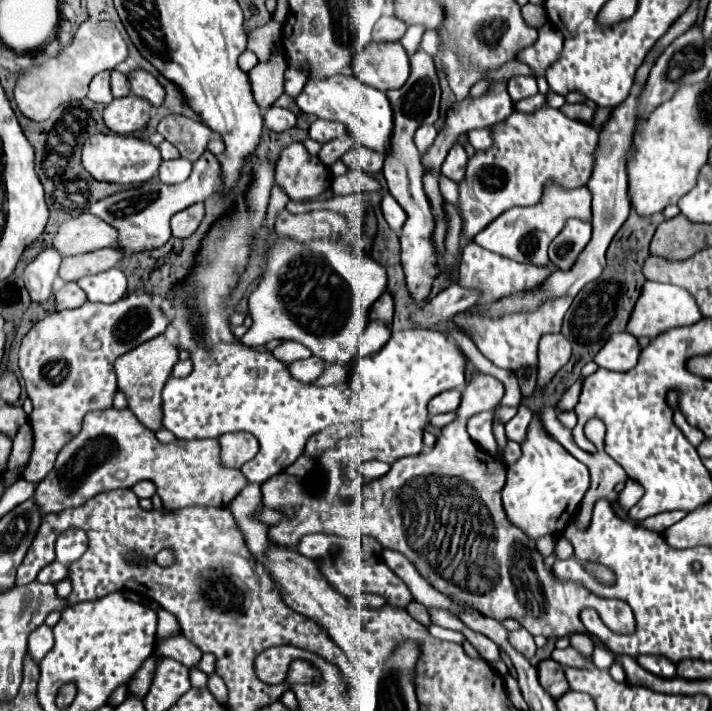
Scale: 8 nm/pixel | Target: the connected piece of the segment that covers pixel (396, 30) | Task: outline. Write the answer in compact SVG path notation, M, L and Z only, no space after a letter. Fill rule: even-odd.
M382 17L376 23L376 31L374 31L374 41L400 41L406 33L408 25L398 19L398 17Z

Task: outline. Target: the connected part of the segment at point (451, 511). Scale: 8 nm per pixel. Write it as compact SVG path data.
M476 373L472 381L466 385L466 389L462 391L462 403L456 411L456 419L442 429L442 435L438 437L436 445L428 453L418 453L412 457L398 459L384 477L362 483L366 533L374 537L382 547L406 555L412 561L412 565L418 569L418 573L436 591L448 595L456 605L470 607L482 613L484 617L492 617L492 619L514 617L532 635L560 639L572 633L586 633L578 617L584 607L594 607L600 613L602 621L612 631L616 633L632 631L634 627L632 609L624 601L608 603L606 599L596 597L580 583L556 579L552 569L544 567L544 557L552 555L556 549L556 541L558 541L556 535L546 535L534 541L522 529L514 527L508 521L500 499L500 491L506 481L506 469L498 463L496 457L484 453L466 431L466 423L472 415L486 409L494 409L502 397L504 397L504 385L498 379L494 379L492 375Z

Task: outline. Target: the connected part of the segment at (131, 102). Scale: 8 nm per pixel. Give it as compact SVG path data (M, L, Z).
M126 95L120 99L114 99L104 109L104 123L114 133L132 133L142 129L150 119L152 105L146 99L140 99L136 95Z

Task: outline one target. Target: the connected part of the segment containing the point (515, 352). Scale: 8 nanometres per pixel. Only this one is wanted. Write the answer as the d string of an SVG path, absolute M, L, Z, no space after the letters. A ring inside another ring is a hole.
M556 299L556 301L550 301L532 313L506 315L500 319L476 319L476 323L472 323L472 327L464 327L464 329L472 333L472 339L484 357L488 357L496 367L504 367L504 369L514 371L524 365L536 365L536 361L538 361L536 349L538 349L540 337L546 333L560 331L564 313L568 311L570 303L572 303L572 299Z

